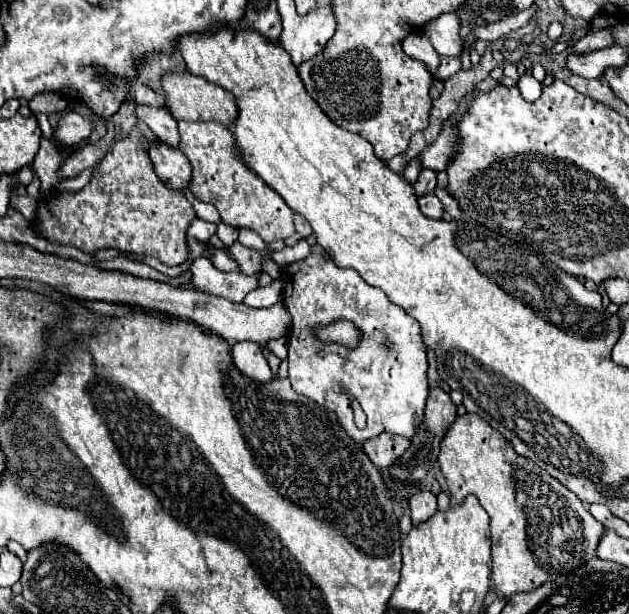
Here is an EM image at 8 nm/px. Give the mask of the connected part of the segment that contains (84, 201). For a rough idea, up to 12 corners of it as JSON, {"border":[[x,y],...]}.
{"border":[[138,121],[32,227],[88,255],[188,259],[196,213],[154,173]]}

